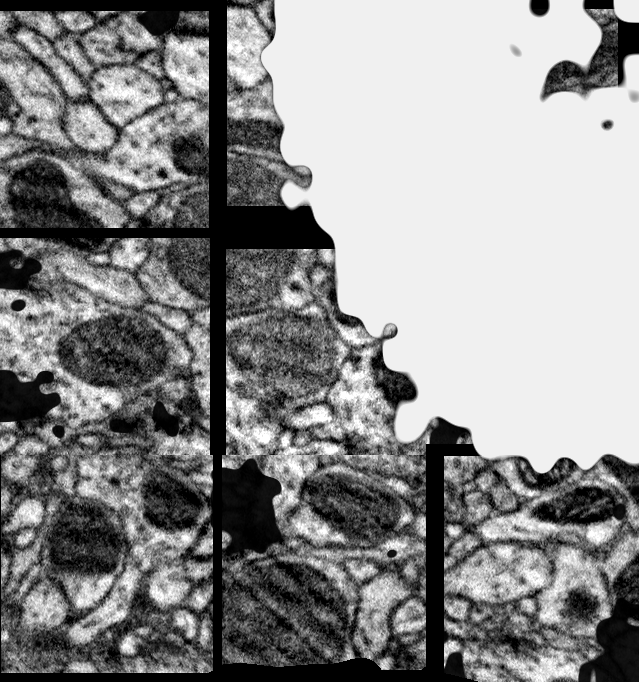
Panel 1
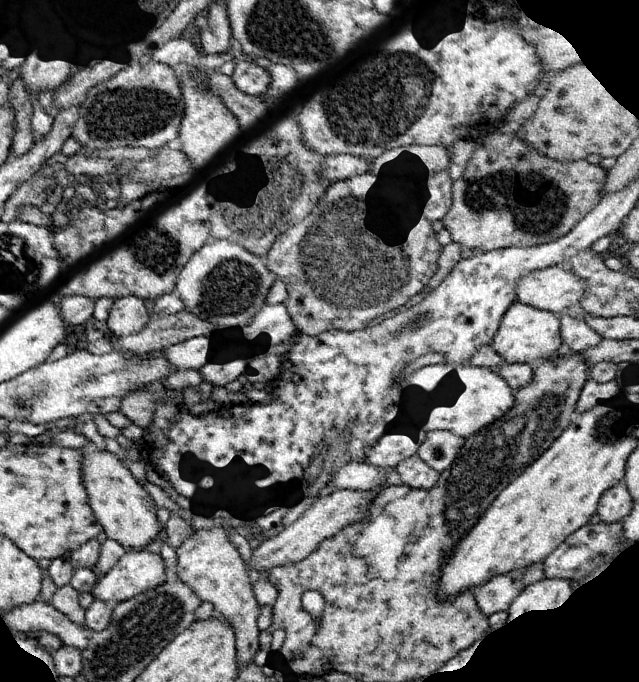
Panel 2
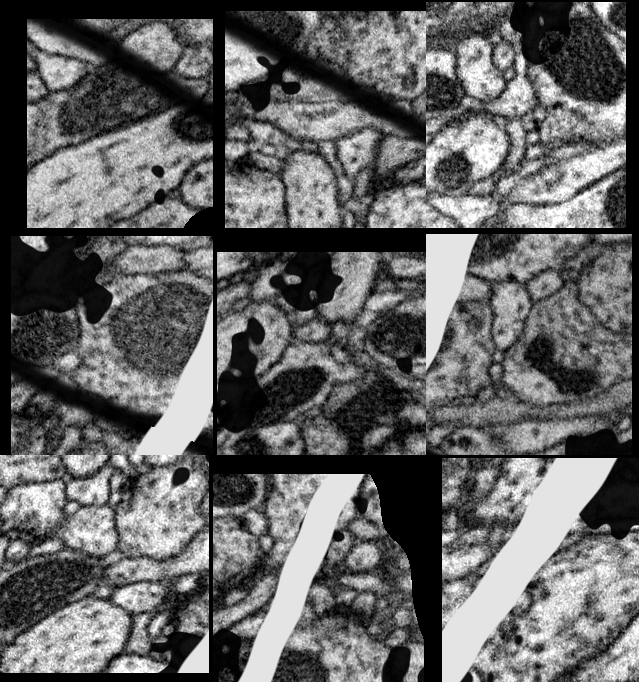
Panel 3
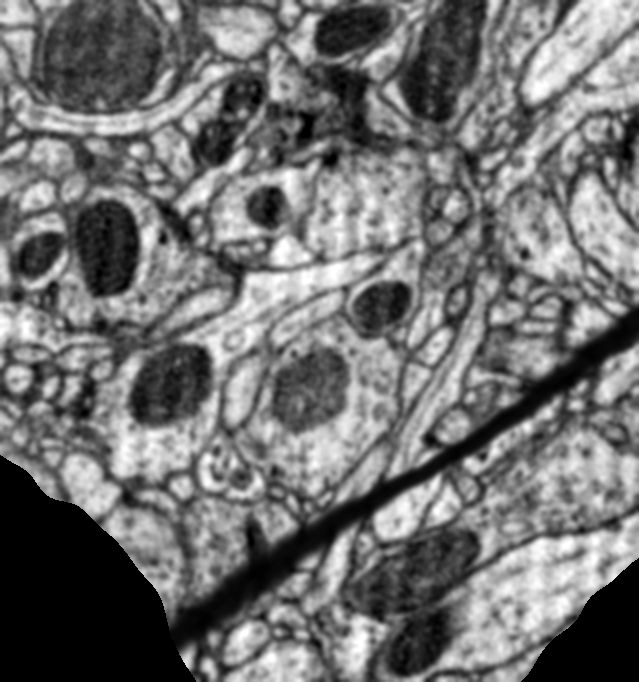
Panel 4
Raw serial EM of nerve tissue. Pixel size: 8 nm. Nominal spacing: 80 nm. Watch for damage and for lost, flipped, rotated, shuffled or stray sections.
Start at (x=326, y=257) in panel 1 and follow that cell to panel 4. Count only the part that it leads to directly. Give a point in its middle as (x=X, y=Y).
(x=433, y=351)

